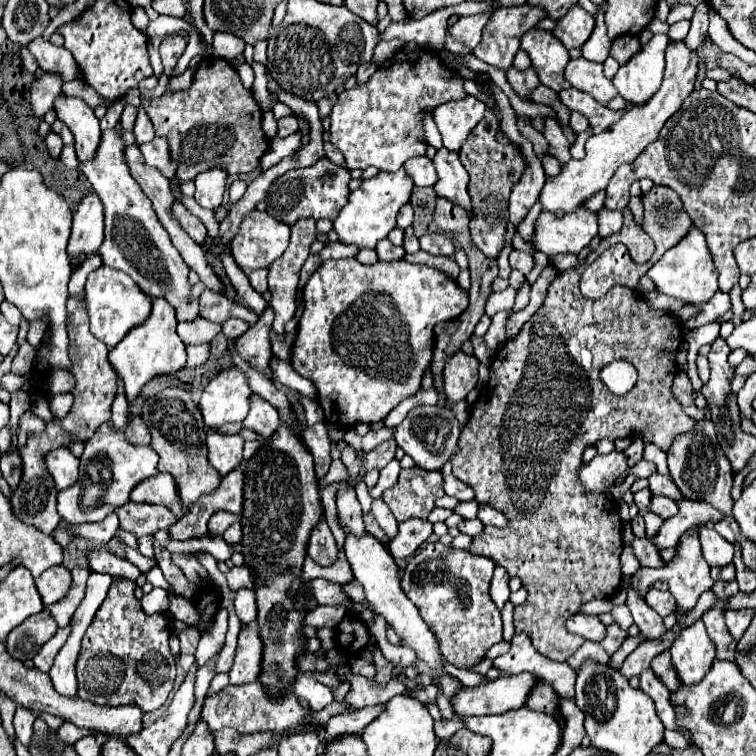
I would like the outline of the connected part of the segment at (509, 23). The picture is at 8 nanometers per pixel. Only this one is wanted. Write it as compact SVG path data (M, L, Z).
M529 4L495 10L485 24L483 38L475 46L473 54L485 64L507 72L519 50L519 38L541 18L545 18L545 12Z

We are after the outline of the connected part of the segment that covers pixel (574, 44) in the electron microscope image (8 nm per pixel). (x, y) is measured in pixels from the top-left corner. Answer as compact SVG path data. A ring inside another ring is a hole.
M575 4L569 8L569 12L563 18L557 20L553 34L563 42L565 48L571 50L585 44L585 40L591 36L593 26L595 26L595 18Z

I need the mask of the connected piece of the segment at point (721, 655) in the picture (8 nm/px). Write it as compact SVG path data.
M715 604L715 608L711 608L709 612L703 614L703 622L707 626L707 634L715 644L717 650L717 660L729 660L735 662L735 640L731 638L725 620L723 620L723 612L725 606L723 604Z

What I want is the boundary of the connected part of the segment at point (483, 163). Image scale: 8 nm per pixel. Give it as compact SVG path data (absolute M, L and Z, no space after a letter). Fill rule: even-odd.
M487 108L483 120L471 130L471 134L467 136L467 142L459 150L459 158L465 170L469 172L469 196L473 204L471 222L469 222L471 240L475 242L477 248L481 248L485 256L493 256L493 258L499 254L505 242L503 236L505 236L505 226L509 222L507 200L509 200L511 186L515 184L515 180L519 180L525 168L519 148L515 144L499 142L497 130L499 130L499 120L495 118L493 110Z

